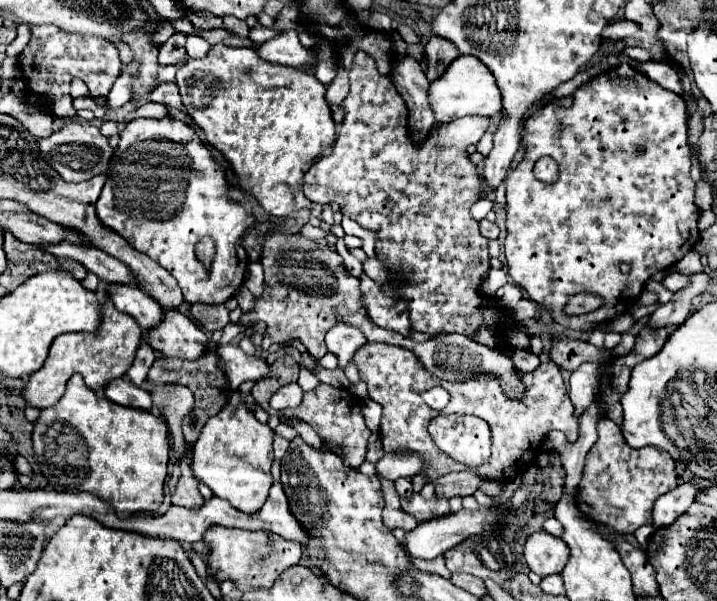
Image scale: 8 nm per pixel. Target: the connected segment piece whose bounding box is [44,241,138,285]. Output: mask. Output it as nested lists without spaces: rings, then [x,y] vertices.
[[[62,241],[58,245],[44,245],[44,249],[56,257],[70,257],[78,263],[82,263],[90,273],[96,273],[102,281],[116,283],[116,285],[138,285],[138,279],[122,261],[116,257],[110,257],[108,253],[98,253],[98,249],[72,245],[68,241]]]

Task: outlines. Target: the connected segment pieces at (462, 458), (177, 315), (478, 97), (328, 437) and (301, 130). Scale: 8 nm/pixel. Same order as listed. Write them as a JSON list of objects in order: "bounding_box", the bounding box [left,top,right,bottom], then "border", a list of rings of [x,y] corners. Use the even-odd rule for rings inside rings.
[{"bounding_box":[430,415,492,467],"border":[[[438,415],[430,421],[430,437],[446,455],[468,467],[490,461],[492,433],[486,421],[474,415]]]},{"bounding_box":[144,309,208,359],"border":[[[168,309],[164,321],[144,335],[152,349],[160,351],[166,357],[178,359],[198,359],[206,353],[208,335],[200,329],[188,315]]]},{"bounding_box":[430,55,502,125],"border":[[[462,55],[458,59],[454,59],[450,63],[450,67],[446,69],[446,73],[436,79],[430,85],[430,105],[436,113],[436,125],[442,123],[450,123],[458,117],[466,117],[466,115],[482,115],[482,117],[492,117],[496,113],[500,113],[502,103],[500,103],[500,89],[492,77],[492,73],[488,71],[488,67],[472,57],[472,55]]]},{"bounding_box":[292,383,370,469],"border":[[[320,383],[316,389],[312,389],[310,393],[304,393],[304,401],[300,403],[300,407],[296,407],[292,411],[294,417],[306,421],[318,435],[320,439],[334,451],[338,453],[346,465],[350,469],[358,469],[366,457],[366,447],[368,447],[368,439],[370,439],[370,429],[364,423],[364,415],[362,415],[362,401],[356,399],[348,389],[342,387],[334,387],[334,385],[326,385]]]},{"bounding_box":[176,45,336,217],"border":[[[214,45],[206,57],[188,59],[176,73],[182,103],[192,123],[198,125],[210,145],[220,149],[232,163],[240,185],[250,191],[260,205],[274,217],[288,217],[292,211],[312,207],[302,193],[302,177],[308,165],[336,141],[336,121],[326,103],[326,85],[312,73],[262,61],[254,49]]]}]

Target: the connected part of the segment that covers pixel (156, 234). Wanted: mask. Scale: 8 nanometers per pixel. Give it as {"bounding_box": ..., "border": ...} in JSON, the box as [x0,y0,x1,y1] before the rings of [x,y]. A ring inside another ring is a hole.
{"bounding_box":[96,119,254,303],"border":[[[134,119],[126,123],[126,129],[120,133],[118,149],[114,151],[114,157],[110,161],[110,169],[106,173],[106,185],[102,189],[102,195],[96,203],[98,219],[120,233],[136,251],[146,253],[150,259],[154,259],[158,265],[162,265],[166,271],[170,271],[188,303],[224,303],[228,297],[232,297],[238,289],[238,285],[246,277],[248,269],[248,253],[242,247],[242,235],[248,227],[254,225],[254,215],[246,211],[246,207],[238,201],[232,201],[228,197],[230,183],[212,157],[210,149],[202,141],[192,139],[192,127],[176,121],[176,119]],[[202,237],[212,237],[216,243],[216,255],[206,267],[196,257],[196,243]]]}

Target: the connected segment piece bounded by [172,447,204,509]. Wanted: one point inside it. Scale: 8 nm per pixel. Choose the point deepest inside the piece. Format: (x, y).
(186, 494)

